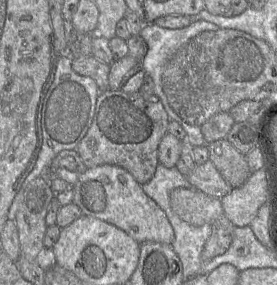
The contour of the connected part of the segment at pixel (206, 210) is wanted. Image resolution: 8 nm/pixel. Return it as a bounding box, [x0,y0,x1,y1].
[170,188,224,226]

